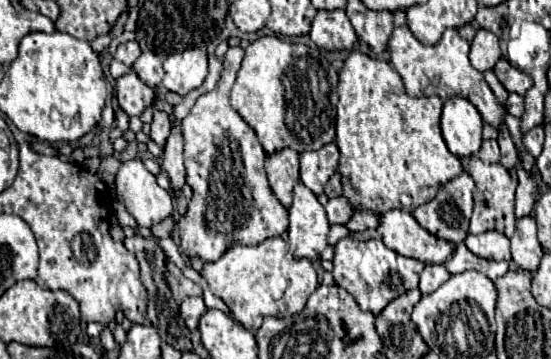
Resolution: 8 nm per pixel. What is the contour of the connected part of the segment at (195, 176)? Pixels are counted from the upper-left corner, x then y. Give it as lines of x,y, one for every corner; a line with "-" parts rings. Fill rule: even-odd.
228,47
224,55
224,71
216,89
202,93
196,99
196,105
192,107
190,115
182,121
186,183
192,187
194,195
188,205
186,217
182,217
178,223
178,233
180,233
182,253
186,257
198,255
202,257
202,261
216,261
232,243
258,245
270,237
282,235
288,229
288,209
276,199
266,179
266,169
264,169
266,153
254,129
230,105
230,89
240,69
242,57
244,57
242,47

